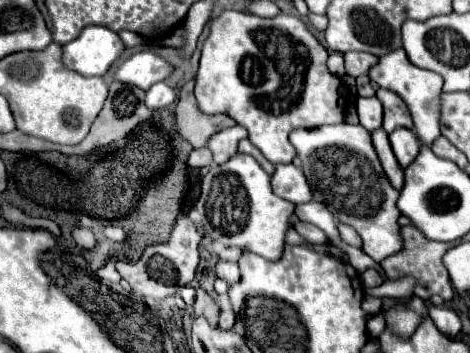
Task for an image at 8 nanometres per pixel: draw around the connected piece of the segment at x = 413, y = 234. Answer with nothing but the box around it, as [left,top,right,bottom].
[380,225,454,301]

